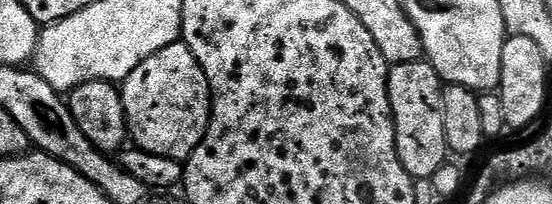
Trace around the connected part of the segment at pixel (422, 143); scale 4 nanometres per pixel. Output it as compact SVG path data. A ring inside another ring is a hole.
M428 60L394 65L388 71L388 94L396 128L396 150L402 167L413 179L431 179L449 160L446 123L442 123L444 85Z

